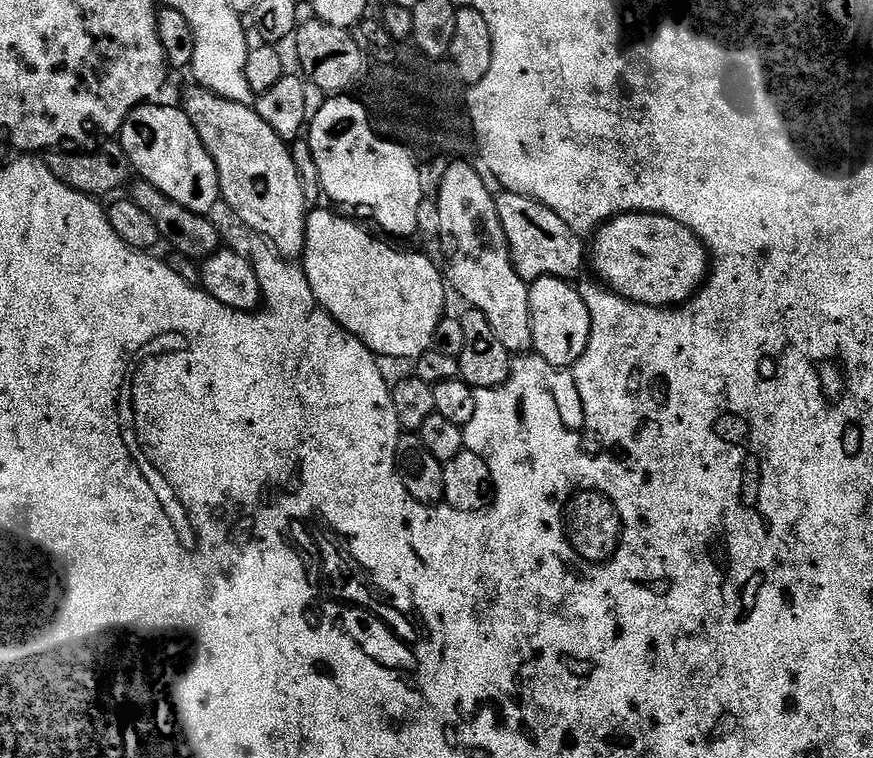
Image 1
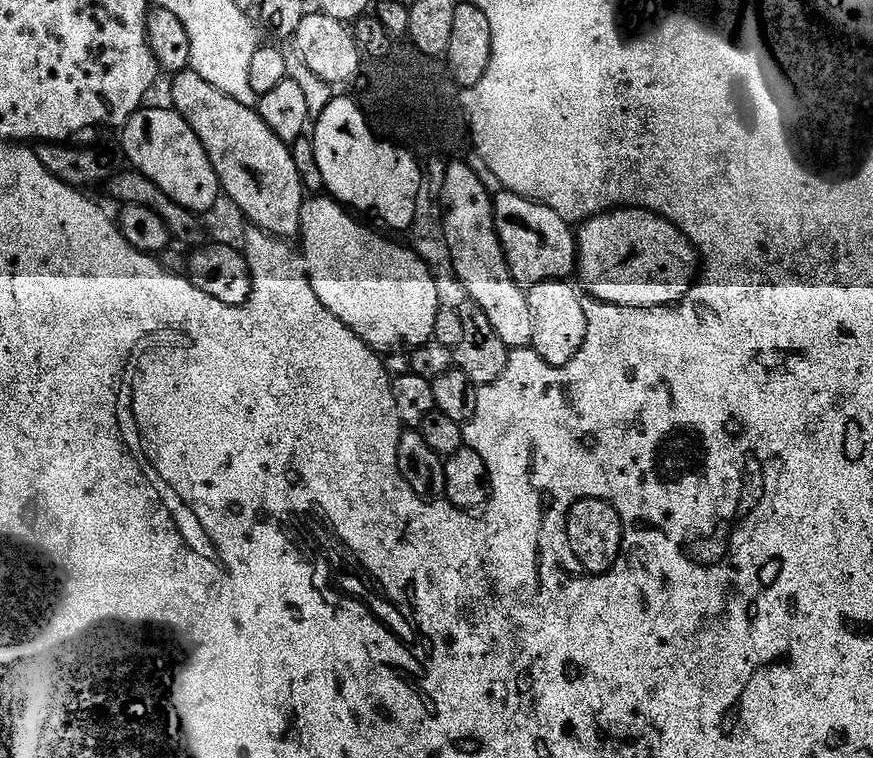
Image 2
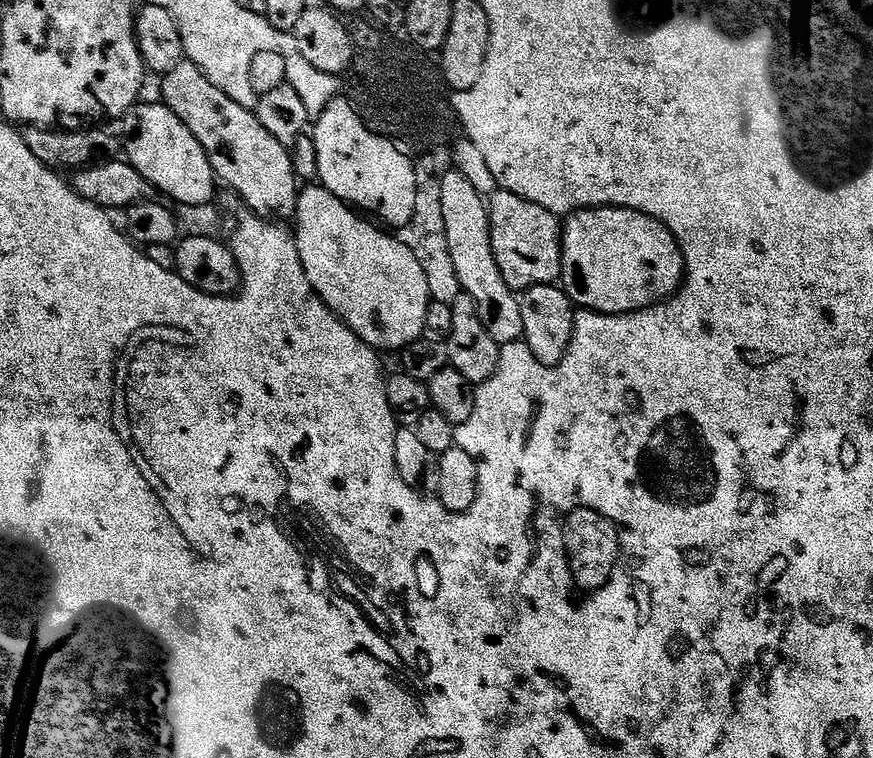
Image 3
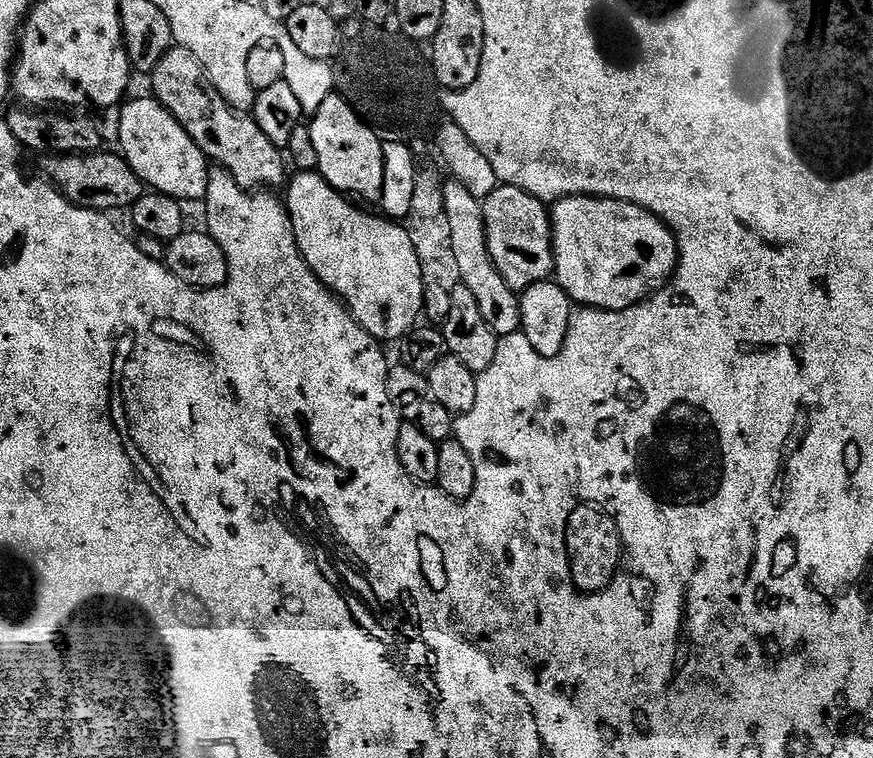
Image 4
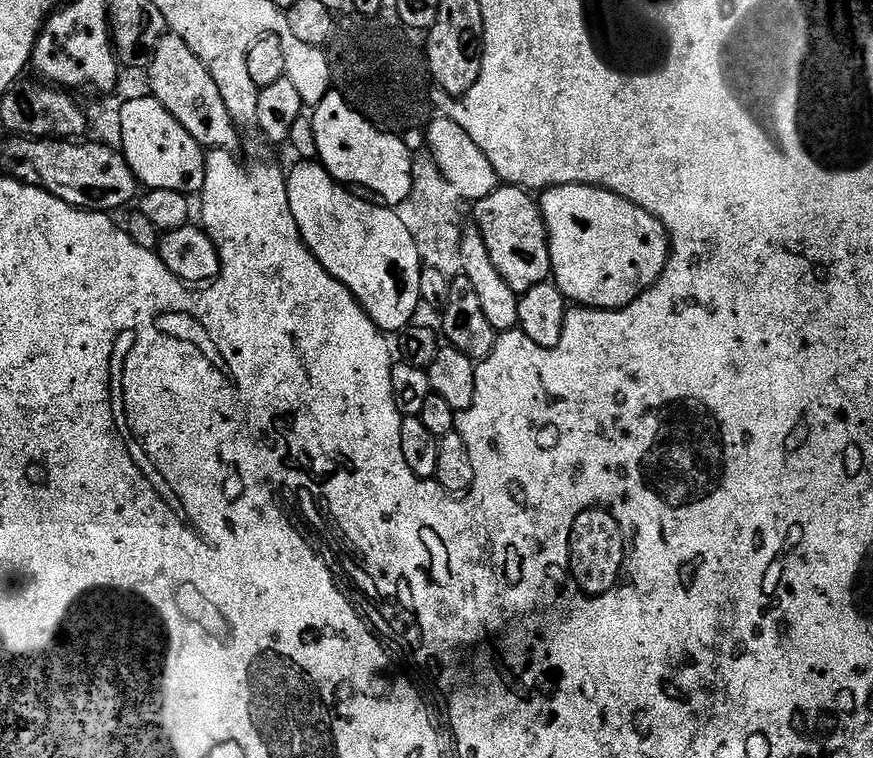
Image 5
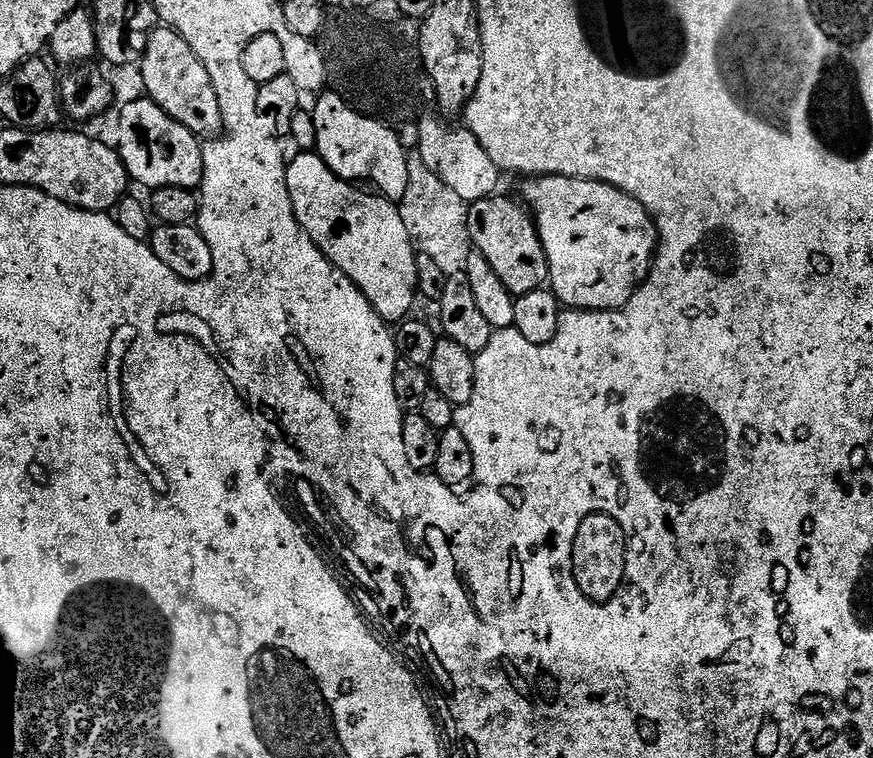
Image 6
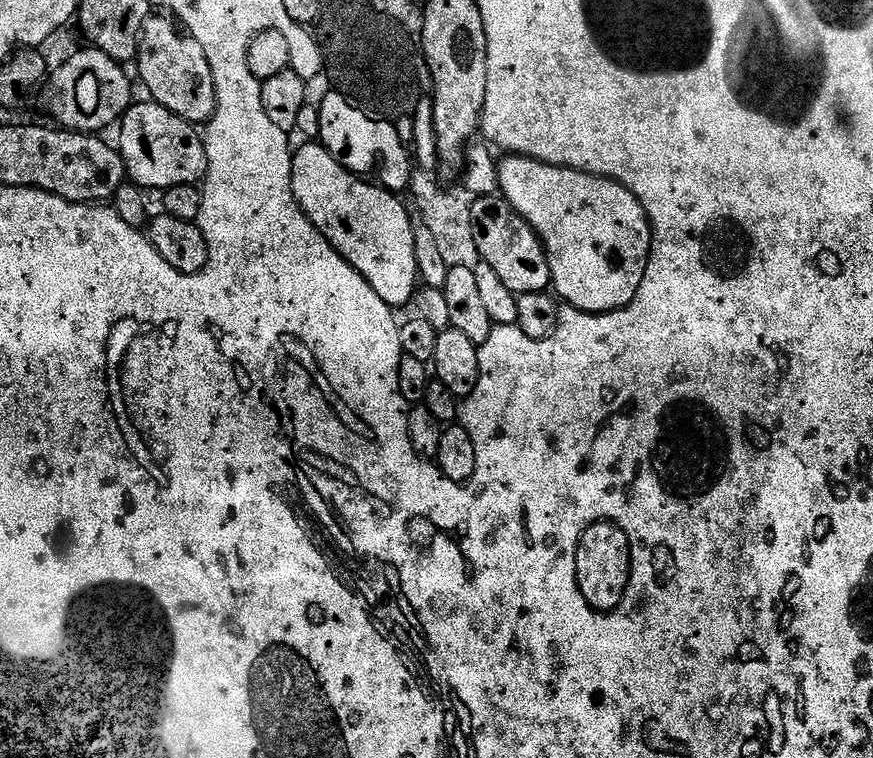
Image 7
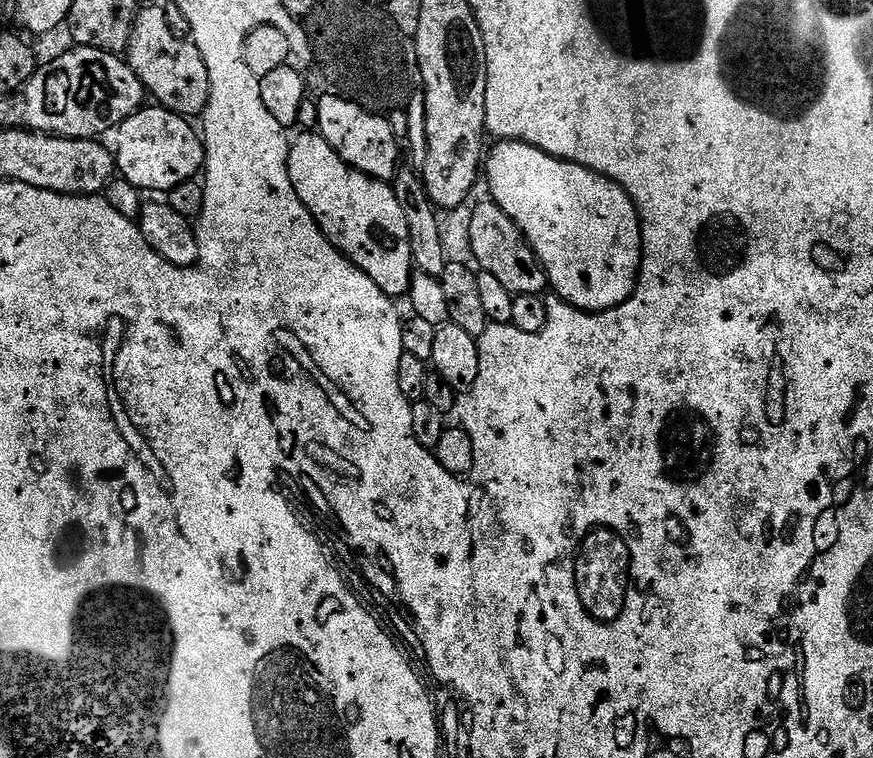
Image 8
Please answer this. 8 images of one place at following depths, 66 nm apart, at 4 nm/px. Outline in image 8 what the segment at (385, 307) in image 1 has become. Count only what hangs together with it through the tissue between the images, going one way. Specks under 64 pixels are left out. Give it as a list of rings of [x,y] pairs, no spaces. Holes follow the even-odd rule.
[[[312,132],[297,140],[295,137],[288,150],[290,182],[298,198],[310,210],[324,237],[351,264],[374,278],[387,296],[403,297],[412,284],[414,265],[406,214],[402,214],[395,190],[391,183],[351,168],[324,136]]]

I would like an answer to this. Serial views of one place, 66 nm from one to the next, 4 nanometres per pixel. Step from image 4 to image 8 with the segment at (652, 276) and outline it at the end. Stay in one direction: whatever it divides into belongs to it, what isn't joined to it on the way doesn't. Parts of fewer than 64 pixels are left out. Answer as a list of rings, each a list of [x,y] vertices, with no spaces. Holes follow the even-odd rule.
[[[500,140],[493,148],[491,145],[483,161],[482,172],[486,180],[488,176],[491,199],[499,208],[506,210],[506,214],[510,214],[522,230],[528,245],[544,267],[555,295],[582,312],[605,312],[608,308],[625,304],[631,298],[640,278],[644,243],[636,204],[624,193],[624,189],[594,170],[571,164],[569,160],[559,160],[520,140]]]

